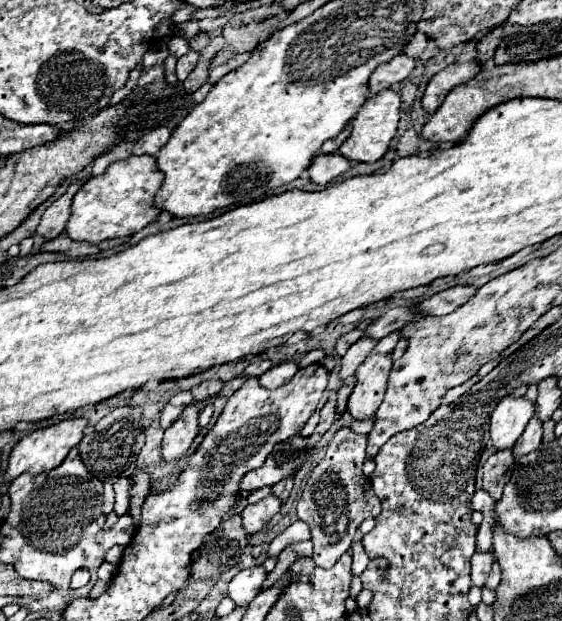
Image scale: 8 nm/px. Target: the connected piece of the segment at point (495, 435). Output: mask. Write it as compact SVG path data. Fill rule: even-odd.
M507 395L491 413L491 441L497 449L509 449L525 431L529 419L533 417L533 403L525 397Z

